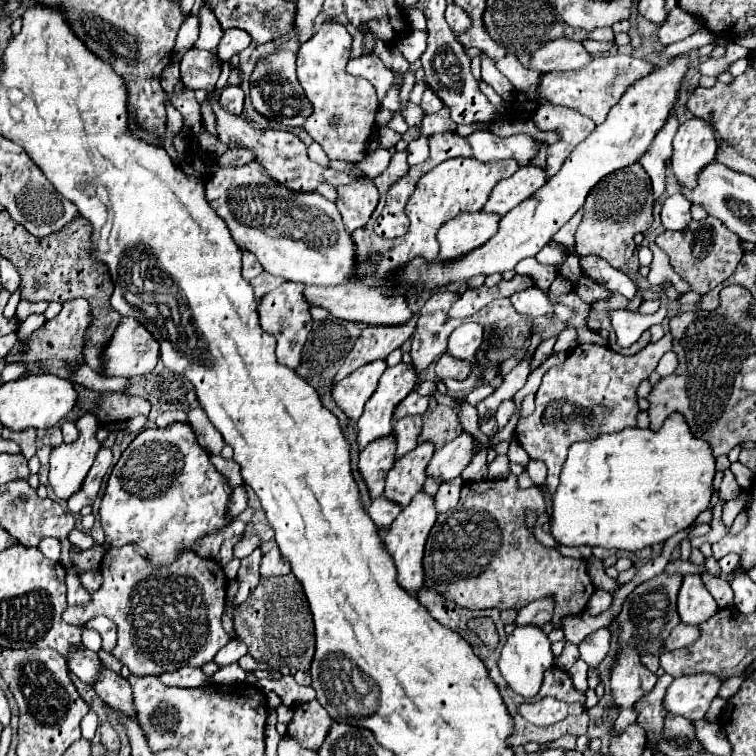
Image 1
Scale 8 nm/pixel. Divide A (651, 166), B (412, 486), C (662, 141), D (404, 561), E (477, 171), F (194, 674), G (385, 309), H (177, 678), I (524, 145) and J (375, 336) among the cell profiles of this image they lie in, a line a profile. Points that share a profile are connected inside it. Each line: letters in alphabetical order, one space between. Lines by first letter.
A C
B
D
E
F H
G
I
J

